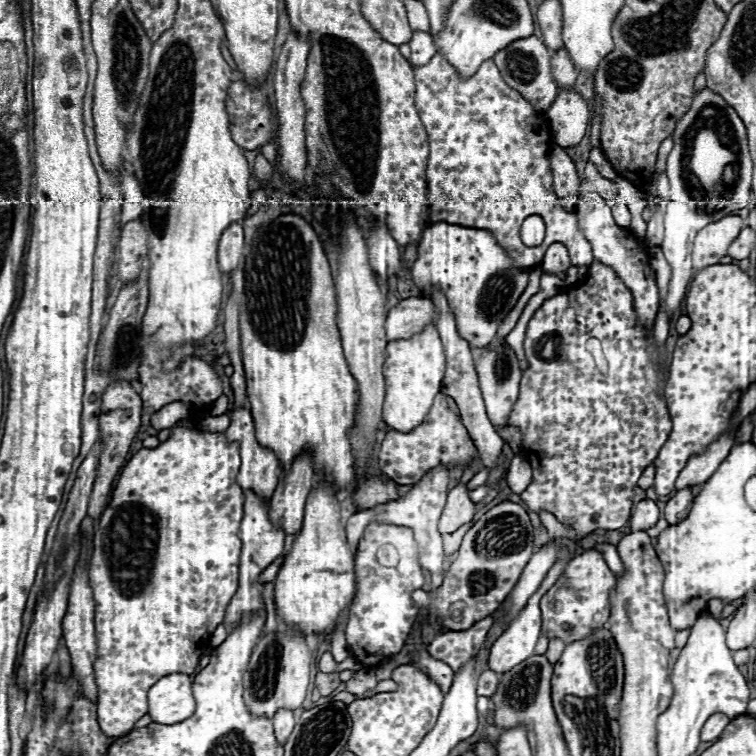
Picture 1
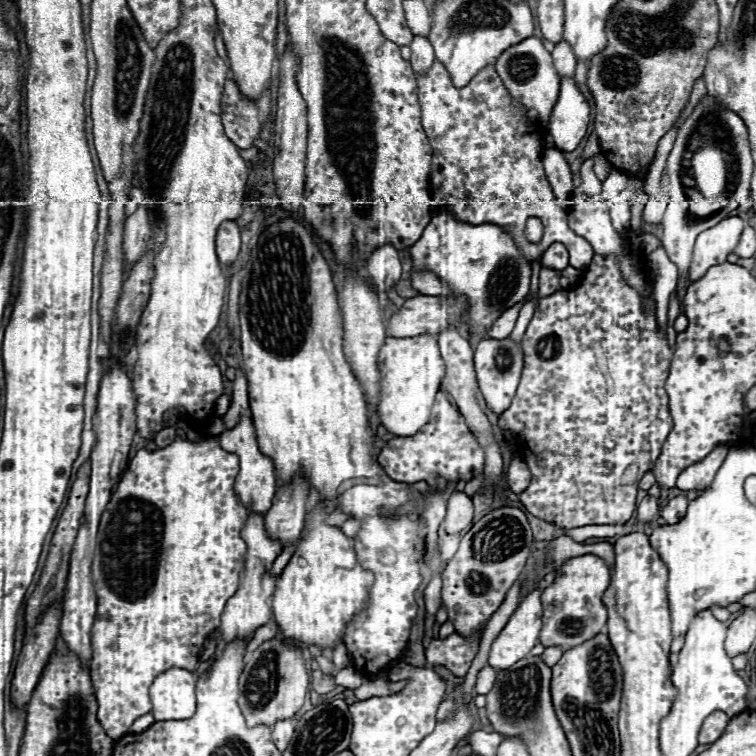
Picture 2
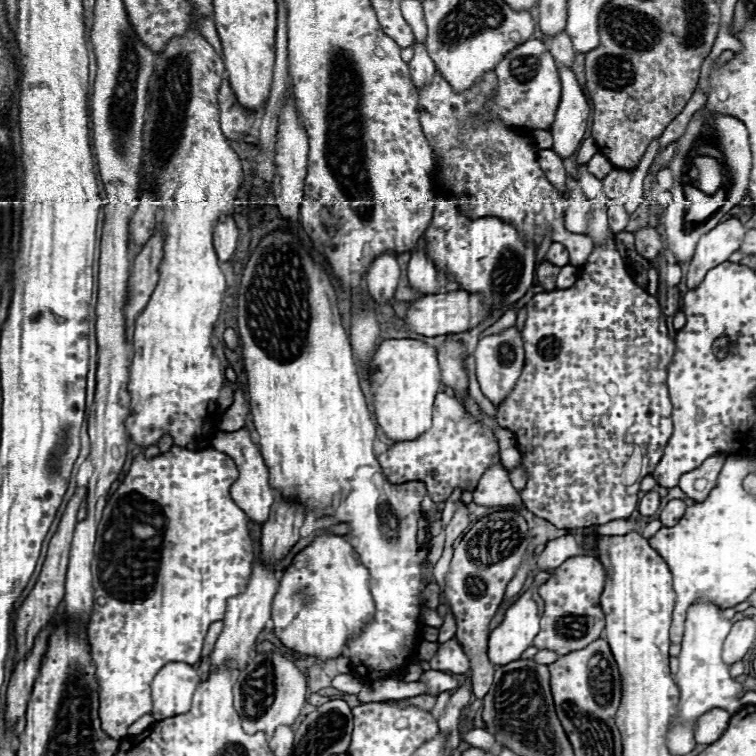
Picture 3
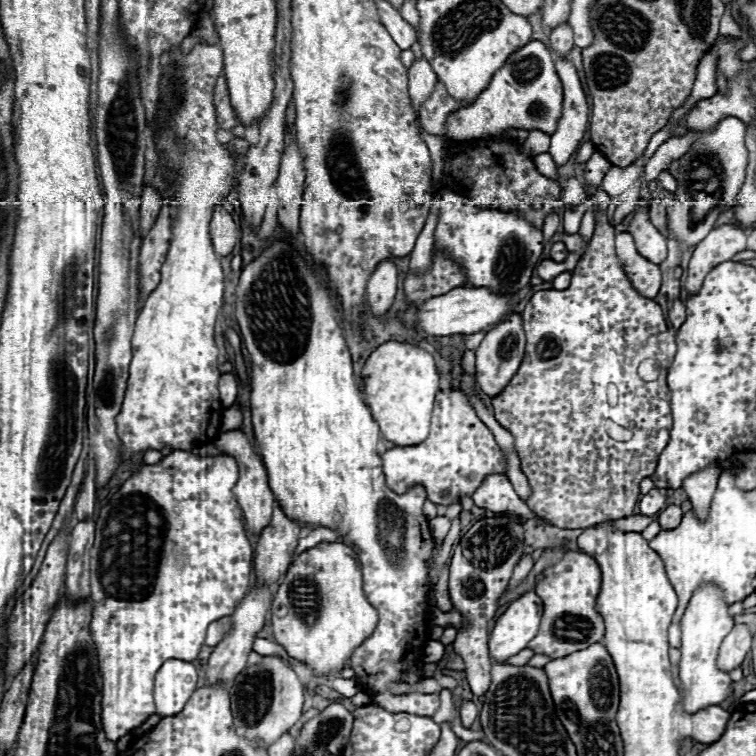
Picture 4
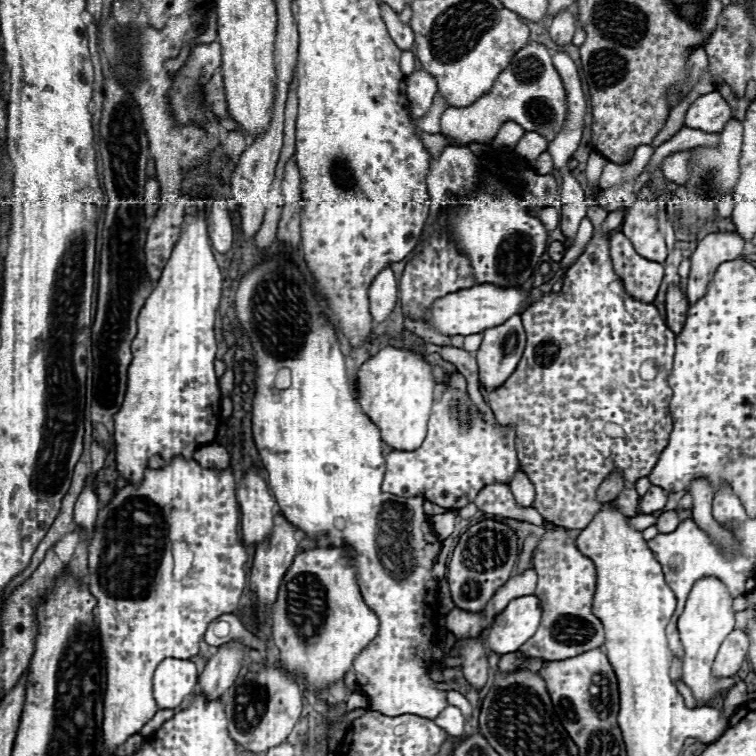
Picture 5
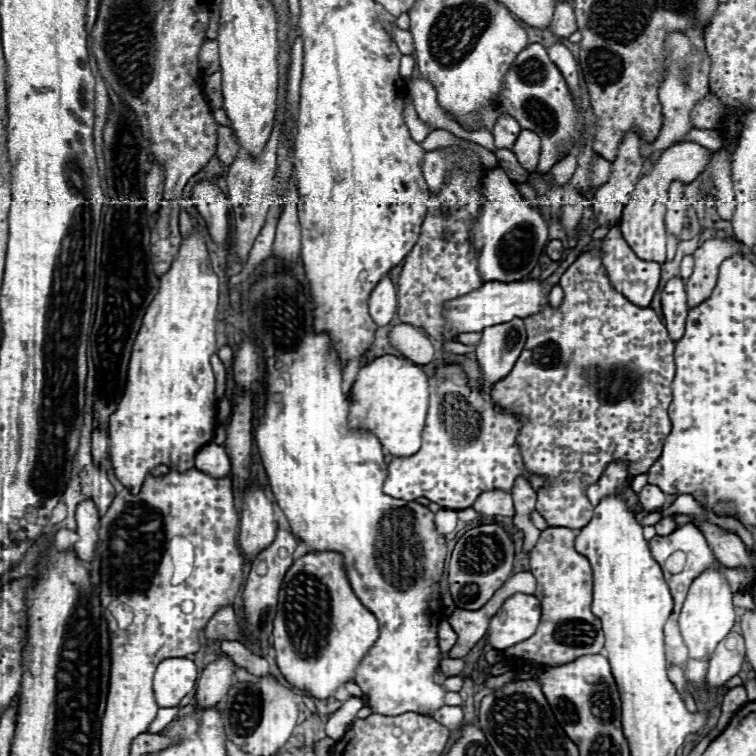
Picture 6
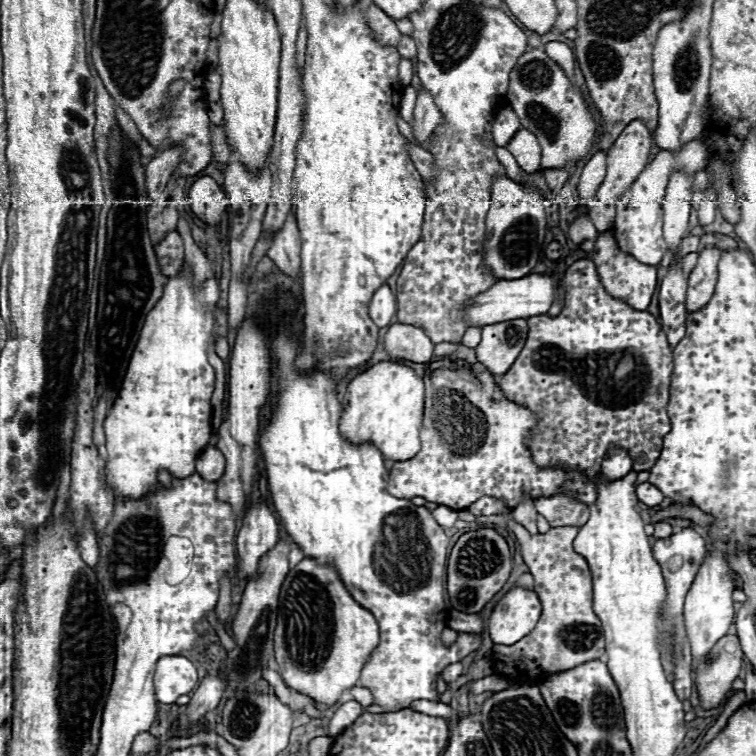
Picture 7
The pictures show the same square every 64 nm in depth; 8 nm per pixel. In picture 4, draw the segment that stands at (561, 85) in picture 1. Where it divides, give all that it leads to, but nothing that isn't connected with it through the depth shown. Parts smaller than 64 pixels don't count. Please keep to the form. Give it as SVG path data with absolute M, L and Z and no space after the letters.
M560 24L550 32L550 48L558 58L568 58L570 50L574 48L572 42L572 30L568 24Z

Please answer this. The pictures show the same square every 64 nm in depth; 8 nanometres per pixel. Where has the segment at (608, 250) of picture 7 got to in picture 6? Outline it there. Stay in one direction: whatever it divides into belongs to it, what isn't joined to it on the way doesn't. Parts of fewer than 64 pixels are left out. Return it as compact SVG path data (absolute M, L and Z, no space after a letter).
M612 226L610 232L606 234L606 238L602 240L602 262L606 266L608 278L612 282L612 286L622 292L630 302L634 302L636 306L650 306L654 292L658 290L658 282L660 282L660 264L658 262L646 262L640 260L630 246L626 244L626 240L620 234L620 226Z

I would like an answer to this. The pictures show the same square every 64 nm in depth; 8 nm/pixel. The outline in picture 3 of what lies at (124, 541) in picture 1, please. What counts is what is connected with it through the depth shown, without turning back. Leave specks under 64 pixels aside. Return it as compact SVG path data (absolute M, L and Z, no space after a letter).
M172 446L154 458L138 454L130 472L110 496L102 520L92 560L94 614L88 624L88 642L96 666L102 730L120 740L128 728L152 711L150 682L160 668L170 662L194 666L208 626L220 622L226 600L240 594L250 578L254 548L248 538L248 516L230 498L230 486L238 478L238 468L228 454L212 446L190 450Z

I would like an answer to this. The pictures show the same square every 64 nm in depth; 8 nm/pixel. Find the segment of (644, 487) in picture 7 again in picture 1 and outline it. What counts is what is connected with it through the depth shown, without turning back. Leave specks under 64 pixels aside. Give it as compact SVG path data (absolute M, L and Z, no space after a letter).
M642 500L634 506L630 516L630 528L632 530L650 530L660 520L660 508L654 500Z

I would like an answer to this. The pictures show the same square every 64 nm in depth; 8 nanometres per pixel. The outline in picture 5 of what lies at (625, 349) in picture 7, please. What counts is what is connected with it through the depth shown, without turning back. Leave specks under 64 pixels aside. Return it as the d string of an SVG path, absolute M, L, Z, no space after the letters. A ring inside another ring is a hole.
M592 204L588 208L588 218L592 220L594 224L594 236L590 240L590 244L586 246L584 254L576 260L576 264L566 270L566 278L564 278L564 288L554 294L554 292L548 292L548 294L542 294L538 300L534 300L520 316L522 316L522 322L524 322L524 328L526 328L526 336L528 336L528 344L526 344L526 350L524 350L524 356L518 364L518 368L514 370L514 374L500 386L496 388L494 392L488 394L488 404L490 408L494 410L494 416L500 424L504 426L512 426L514 432L516 432L516 452L518 452L518 460L520 460L520 468L522 472L530 478L530 482L534 484L536 488L536 498L532 502L532 508L536 508L546 522L554 524L554 526L562 526L566 530L584 530L592 518L602 510L604 504L610 504L614 506L620 514L624 516L636 516L636 510L638 510L638 492L634 490L634 482L638 478L644 478L652 472L652 468L656 466L658 462L658 456L660 452L666 448L668 444L668 436L672 432L672 418L670 418L670 410L668 410L668 404L670 404L670 398L672 398L672 390L668 386L668 376L670 376L670 370L672 370L672 358L674 358L674 334L668 330L664 318L660 316L658 308L654 304L644 304L640 300L634 300L622 280L616 276L614 272L614 266L612 266L612 260L610 260L610 232L602 232L602 224L606 220L608 212L598 208L596 204ZM650 360L656 368L656 378L652 380L642 380L640 376L640 366ZM620 470L622 472L622 478L632 470L632 486L626 486L612 502L598 502L596 500L596 492L600 488L600 484L612 474Z

